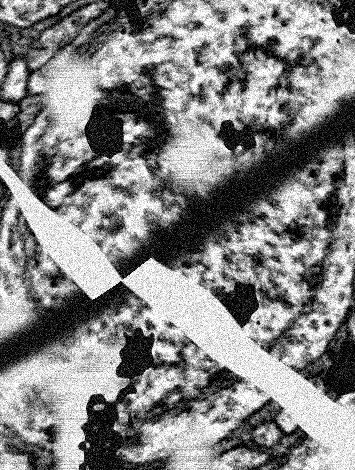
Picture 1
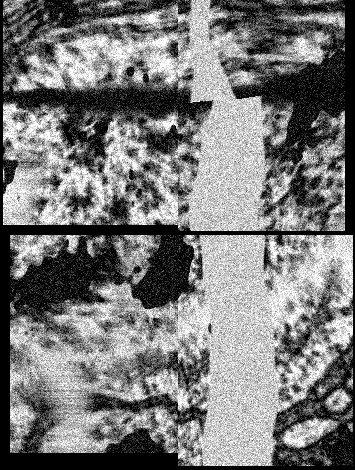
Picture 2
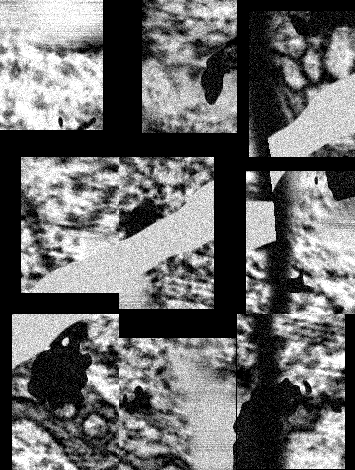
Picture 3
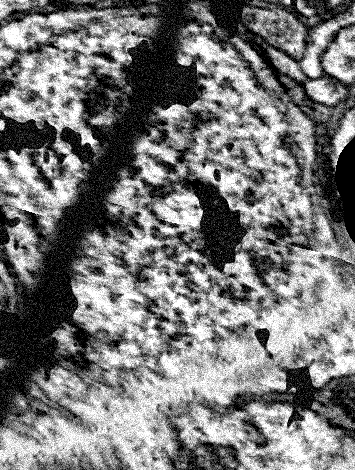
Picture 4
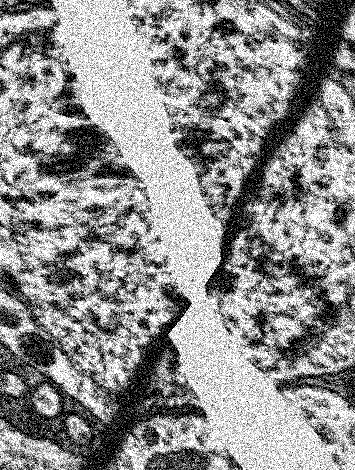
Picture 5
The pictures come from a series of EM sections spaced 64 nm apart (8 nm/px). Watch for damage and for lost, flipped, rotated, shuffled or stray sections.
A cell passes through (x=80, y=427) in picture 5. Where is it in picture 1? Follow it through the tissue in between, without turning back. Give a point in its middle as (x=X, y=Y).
(x=267, y=434)

